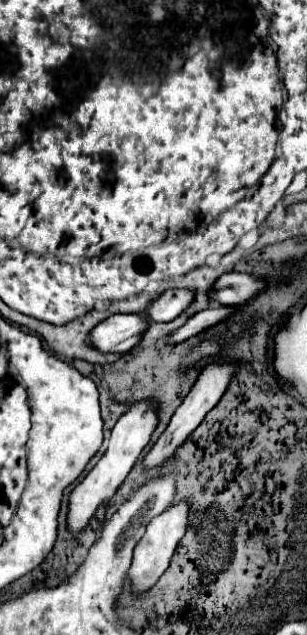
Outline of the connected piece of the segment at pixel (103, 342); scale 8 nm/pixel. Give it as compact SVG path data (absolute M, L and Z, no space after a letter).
M115 314L89 332L89 344L103 354L125 354L141 340L147 326L141 314Z

